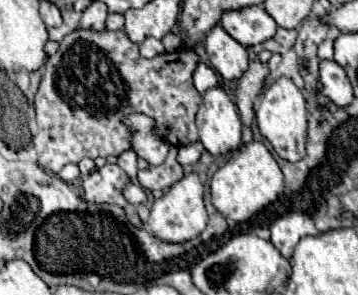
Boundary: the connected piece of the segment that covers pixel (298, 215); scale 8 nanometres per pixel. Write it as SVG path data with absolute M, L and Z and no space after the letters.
M292 210L280 218L276 218L270 226L270 242L280 250L284 258L292 258L294 248L302 236L320 236L322 232L314 224L314 216Z

